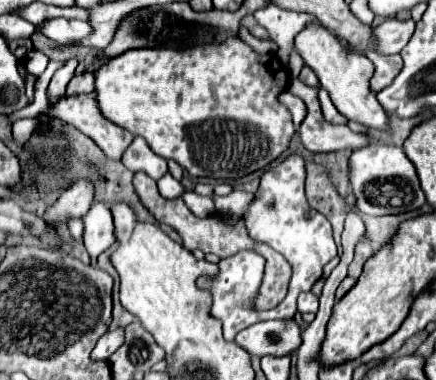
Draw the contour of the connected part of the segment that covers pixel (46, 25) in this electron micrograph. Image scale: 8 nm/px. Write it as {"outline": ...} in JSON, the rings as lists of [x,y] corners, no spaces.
{"outline":[[[57,17],[57,19],[47,19],[47,21],[39,23],[39,25],[35,25],[35,29],[37,29],[41,35],[45,35],[45,37],[49,37],[49,39],[61,43],[61,45],[81,41],[83,37],[87,37],[87,35],[91,33],[91,27],[89,27],[87,21],[61,19],[61,17]]]}

